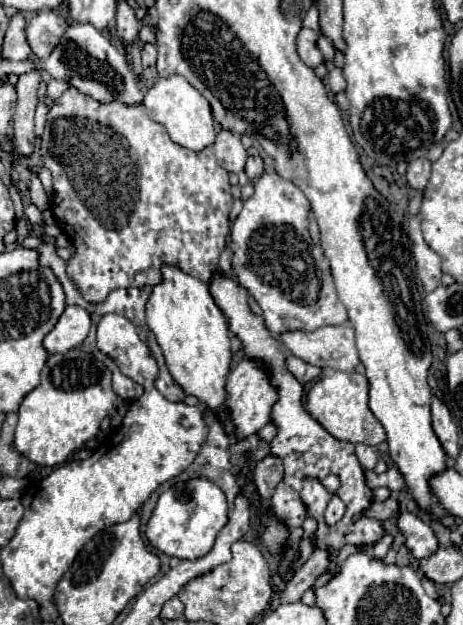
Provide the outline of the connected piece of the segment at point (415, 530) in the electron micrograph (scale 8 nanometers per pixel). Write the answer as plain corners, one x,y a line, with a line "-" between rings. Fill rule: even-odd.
400,511
398,527
406,535
406,547
410,549
412,557
426,559
438,549
438,541
432,527
410,511

